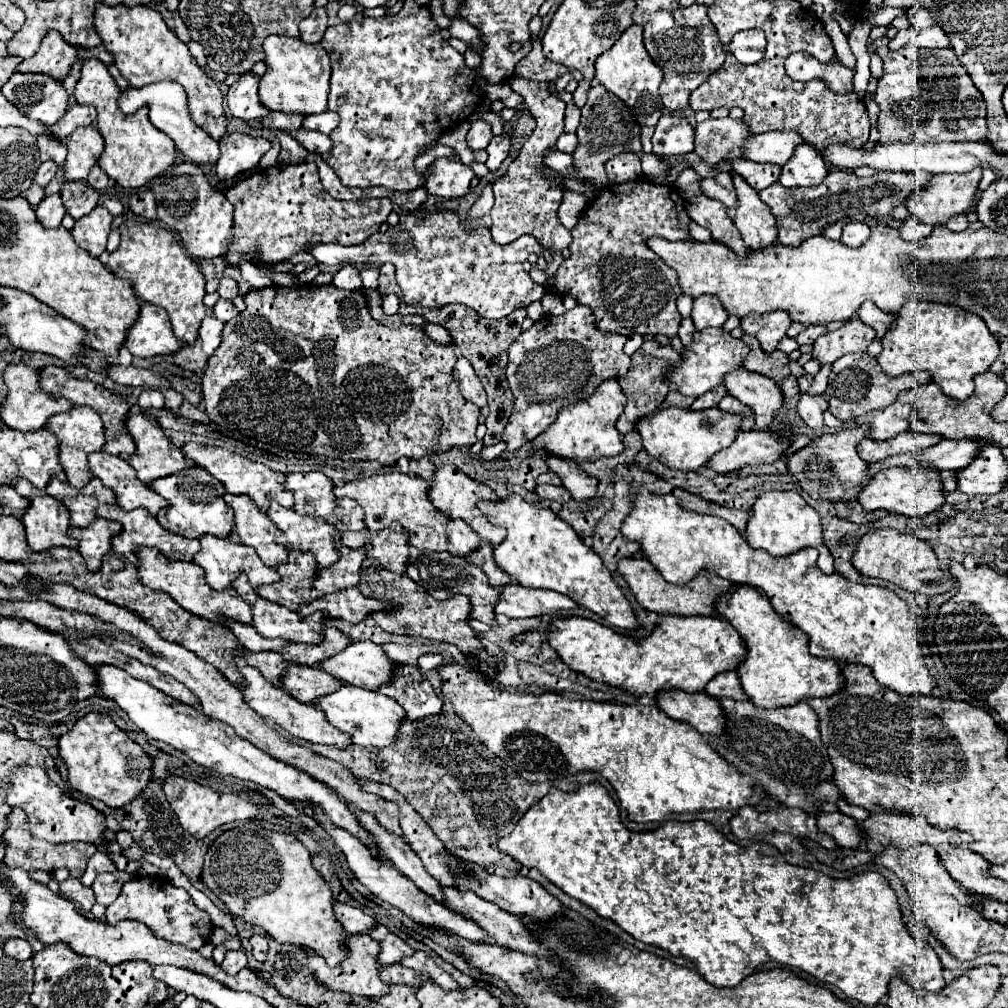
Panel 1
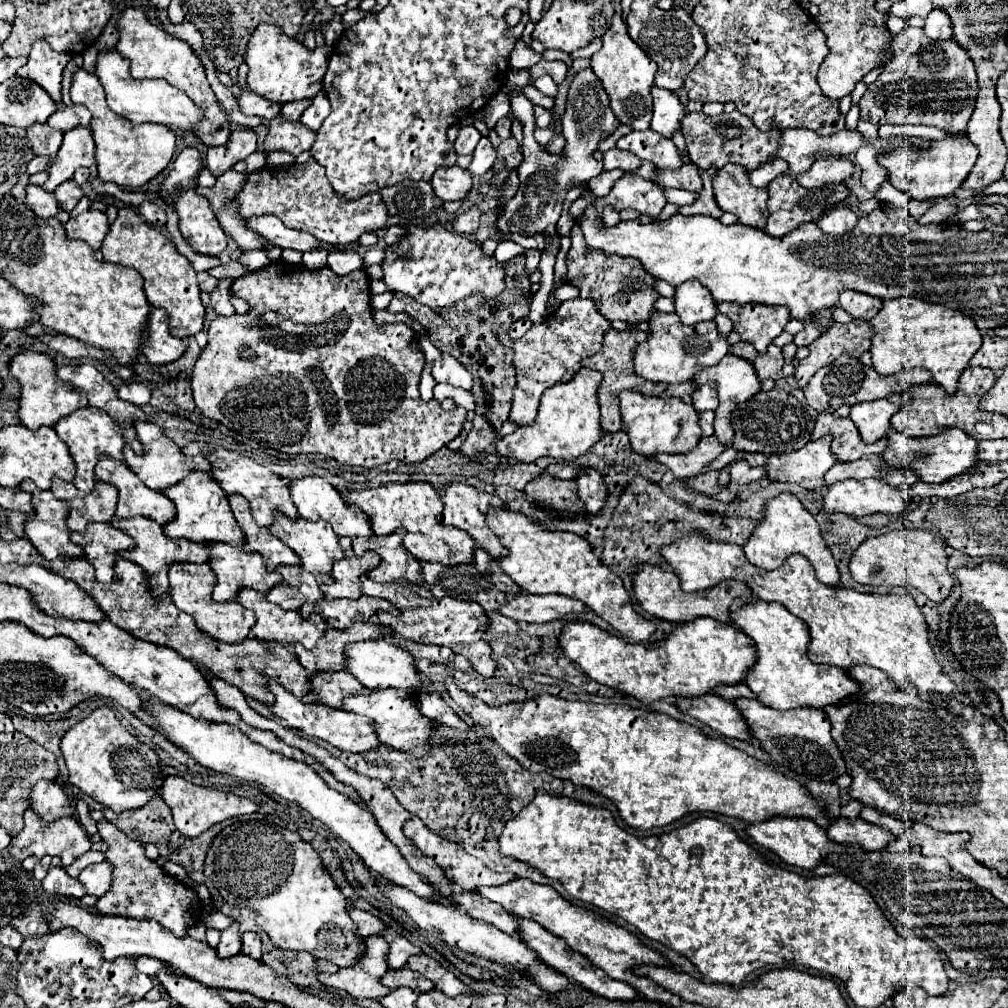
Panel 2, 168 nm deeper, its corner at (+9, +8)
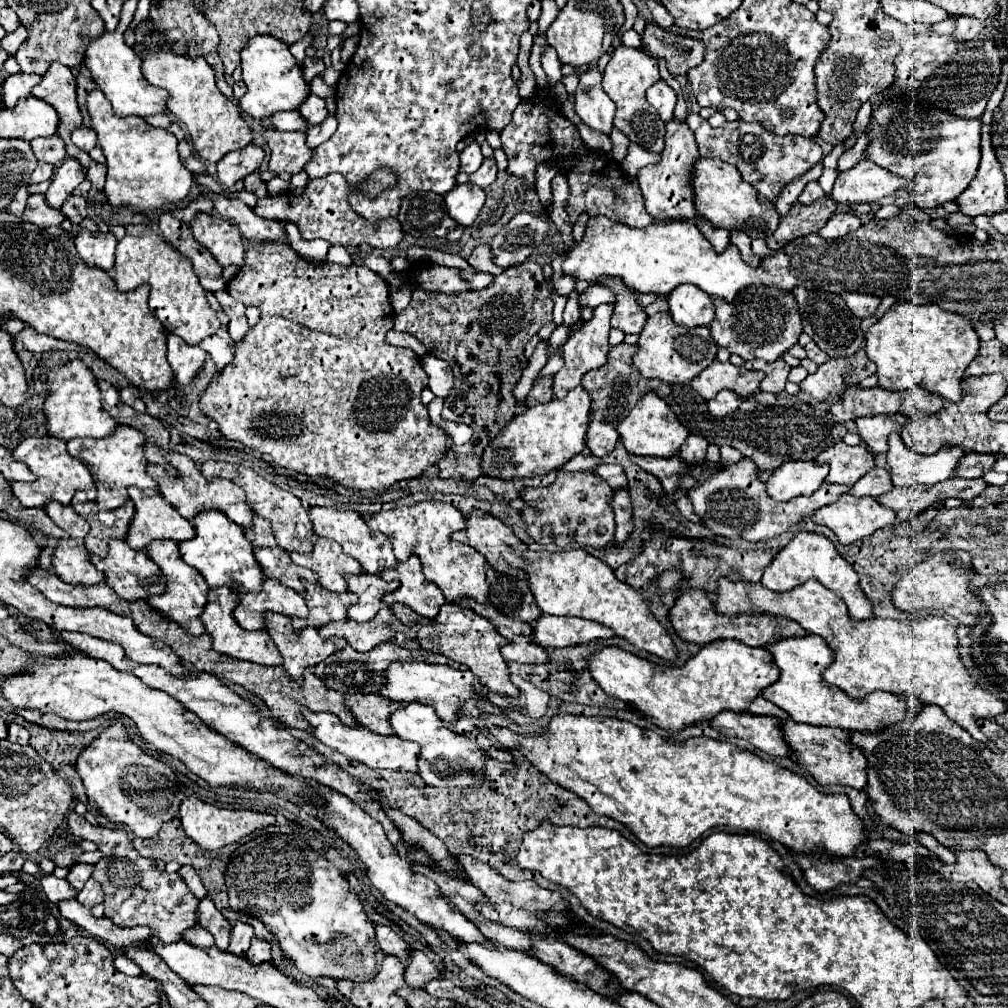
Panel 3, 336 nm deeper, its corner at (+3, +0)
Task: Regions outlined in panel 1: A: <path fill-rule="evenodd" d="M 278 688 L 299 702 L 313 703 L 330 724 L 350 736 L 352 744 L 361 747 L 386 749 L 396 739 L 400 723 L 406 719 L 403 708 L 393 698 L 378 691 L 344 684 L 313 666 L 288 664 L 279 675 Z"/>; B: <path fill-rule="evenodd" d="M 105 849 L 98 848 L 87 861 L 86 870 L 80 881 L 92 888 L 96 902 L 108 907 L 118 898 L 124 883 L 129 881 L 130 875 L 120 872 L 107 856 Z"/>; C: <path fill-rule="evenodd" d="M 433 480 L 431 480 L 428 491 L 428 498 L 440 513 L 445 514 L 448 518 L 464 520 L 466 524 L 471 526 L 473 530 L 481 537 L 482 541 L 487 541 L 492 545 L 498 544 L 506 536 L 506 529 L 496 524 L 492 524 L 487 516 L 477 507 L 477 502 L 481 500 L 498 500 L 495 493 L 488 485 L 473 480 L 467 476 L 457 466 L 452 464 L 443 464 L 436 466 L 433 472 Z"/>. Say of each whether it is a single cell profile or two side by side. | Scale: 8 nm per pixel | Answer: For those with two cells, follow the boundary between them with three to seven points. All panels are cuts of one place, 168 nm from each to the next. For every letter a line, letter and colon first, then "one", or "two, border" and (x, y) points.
A: two, border (342, 684), (328, 693), (321, 694), (311, 702)
B: two, border (117, 870), (101, 872), (94, 879), (90, 887)
C: one

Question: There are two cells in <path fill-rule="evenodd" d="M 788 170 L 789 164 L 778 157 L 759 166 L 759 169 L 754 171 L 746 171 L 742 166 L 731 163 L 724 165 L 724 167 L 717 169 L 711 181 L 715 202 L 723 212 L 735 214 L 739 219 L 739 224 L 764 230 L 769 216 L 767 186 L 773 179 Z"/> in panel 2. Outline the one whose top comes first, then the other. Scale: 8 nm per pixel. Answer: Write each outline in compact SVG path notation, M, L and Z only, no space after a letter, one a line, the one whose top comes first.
M776 158L775 160L766 162L765 164L759 166L759 169L754 171L748 171L750 182L756 188L767 189L770 182L789 170L789 164L785 162L782 158Z
M729 163L720 169L712 177L714 199L718 207L725 213L735 214L739 224L764 230L769 216L767 189L756 188L750 182L748 171L739 165Z

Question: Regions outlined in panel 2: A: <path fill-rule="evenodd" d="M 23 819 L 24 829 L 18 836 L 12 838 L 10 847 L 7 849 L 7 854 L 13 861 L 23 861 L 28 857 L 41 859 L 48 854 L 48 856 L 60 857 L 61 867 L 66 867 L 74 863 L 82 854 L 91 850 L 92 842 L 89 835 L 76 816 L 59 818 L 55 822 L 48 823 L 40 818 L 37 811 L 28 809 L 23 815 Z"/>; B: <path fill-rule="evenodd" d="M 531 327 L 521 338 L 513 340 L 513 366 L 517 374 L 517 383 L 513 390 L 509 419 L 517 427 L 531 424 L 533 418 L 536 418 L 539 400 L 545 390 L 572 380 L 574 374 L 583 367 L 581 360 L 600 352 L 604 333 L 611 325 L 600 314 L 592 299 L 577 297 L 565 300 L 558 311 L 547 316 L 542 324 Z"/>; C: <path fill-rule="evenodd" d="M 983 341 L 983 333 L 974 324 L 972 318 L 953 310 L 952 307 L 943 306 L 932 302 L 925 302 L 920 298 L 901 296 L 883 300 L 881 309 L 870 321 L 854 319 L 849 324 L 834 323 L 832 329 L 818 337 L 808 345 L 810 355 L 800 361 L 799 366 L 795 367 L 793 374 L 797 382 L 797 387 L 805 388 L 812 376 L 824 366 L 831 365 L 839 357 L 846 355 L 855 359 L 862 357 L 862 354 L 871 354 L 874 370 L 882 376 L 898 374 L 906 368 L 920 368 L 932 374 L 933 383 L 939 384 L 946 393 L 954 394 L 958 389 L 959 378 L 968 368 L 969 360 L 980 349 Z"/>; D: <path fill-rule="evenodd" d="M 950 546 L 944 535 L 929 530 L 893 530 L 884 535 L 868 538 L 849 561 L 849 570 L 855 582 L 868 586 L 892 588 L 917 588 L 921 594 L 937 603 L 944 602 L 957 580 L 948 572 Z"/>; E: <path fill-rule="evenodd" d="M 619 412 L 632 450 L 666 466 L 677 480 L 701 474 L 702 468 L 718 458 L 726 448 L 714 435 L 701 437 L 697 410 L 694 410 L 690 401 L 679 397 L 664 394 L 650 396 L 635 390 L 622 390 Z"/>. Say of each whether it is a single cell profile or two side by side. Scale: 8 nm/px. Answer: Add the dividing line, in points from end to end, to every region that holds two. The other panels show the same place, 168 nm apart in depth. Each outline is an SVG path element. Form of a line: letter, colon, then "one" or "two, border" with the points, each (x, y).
A: one
B: one
C: two, border (868, 321), (867, 323), (872, 329), (869, 352)
D: one
E: two, border (700, 436), (695, 446), (683, 453), (661, 452), (648, 456)

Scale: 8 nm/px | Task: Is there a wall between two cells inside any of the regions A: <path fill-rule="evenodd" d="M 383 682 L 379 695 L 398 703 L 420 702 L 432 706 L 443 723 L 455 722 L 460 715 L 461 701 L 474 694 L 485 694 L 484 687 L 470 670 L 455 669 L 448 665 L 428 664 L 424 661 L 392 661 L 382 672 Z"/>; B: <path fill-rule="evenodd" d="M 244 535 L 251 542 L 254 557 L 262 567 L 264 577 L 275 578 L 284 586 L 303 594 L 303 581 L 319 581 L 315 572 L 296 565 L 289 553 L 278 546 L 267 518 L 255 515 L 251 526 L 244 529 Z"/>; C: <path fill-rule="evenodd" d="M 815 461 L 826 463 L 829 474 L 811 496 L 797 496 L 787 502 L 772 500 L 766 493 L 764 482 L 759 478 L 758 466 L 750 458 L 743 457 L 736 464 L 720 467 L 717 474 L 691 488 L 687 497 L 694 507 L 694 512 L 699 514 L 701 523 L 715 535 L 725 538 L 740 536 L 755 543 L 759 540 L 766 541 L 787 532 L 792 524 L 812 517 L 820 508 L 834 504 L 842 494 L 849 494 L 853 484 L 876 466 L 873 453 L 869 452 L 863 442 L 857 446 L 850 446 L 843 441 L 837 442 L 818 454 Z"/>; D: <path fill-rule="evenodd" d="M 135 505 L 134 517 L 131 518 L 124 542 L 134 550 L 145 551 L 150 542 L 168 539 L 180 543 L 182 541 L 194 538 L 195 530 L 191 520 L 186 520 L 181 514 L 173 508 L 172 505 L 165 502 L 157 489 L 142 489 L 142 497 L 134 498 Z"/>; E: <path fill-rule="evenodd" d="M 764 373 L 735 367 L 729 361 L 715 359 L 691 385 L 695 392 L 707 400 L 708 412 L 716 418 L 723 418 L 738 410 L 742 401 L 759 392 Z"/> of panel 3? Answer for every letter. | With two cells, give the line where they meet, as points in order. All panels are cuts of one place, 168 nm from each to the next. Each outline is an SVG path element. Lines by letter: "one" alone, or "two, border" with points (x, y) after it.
A: one
B: one
C: two, border (825, 481), (839, 484), (852, 486)
D: one
E: two, border (745, 398), (730, 389), (724, 388), (707, 401)

